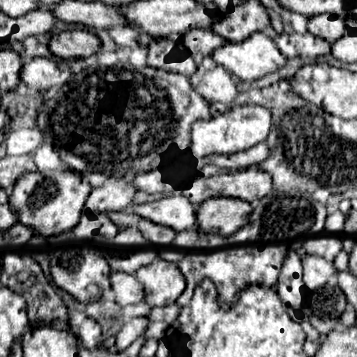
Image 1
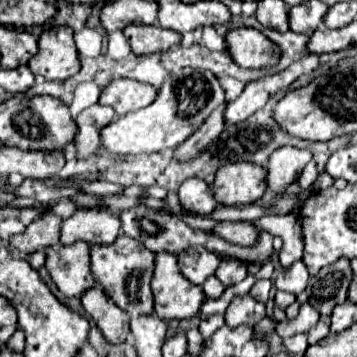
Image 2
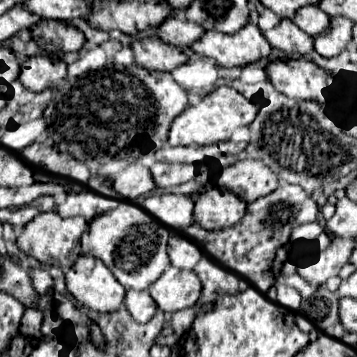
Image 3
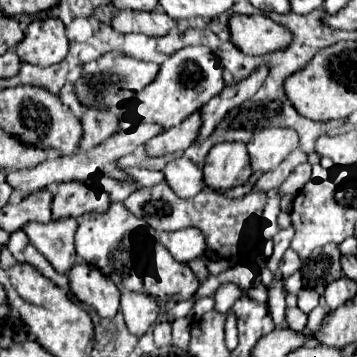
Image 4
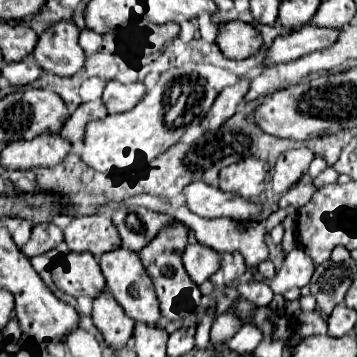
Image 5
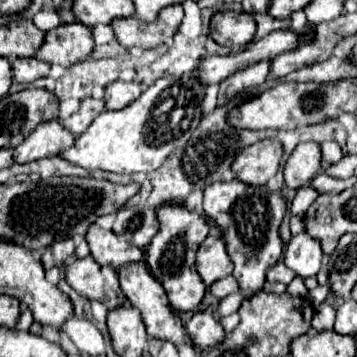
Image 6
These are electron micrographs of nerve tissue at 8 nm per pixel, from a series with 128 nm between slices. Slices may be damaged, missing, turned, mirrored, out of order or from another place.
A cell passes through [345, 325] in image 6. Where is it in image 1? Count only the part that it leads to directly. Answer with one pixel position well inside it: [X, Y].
[354, 290]

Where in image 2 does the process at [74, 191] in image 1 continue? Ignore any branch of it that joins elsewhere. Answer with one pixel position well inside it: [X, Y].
[35, 124]

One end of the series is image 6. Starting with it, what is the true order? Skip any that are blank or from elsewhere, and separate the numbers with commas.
6, 5, 2, 4, 3, 1

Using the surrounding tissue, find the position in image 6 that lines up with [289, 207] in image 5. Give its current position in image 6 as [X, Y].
[298, 202]

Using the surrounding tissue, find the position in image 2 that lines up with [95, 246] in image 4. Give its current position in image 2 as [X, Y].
[102, 265]

